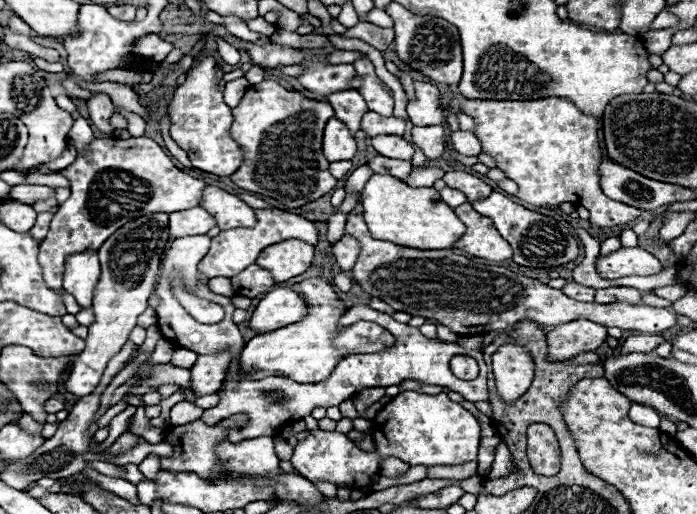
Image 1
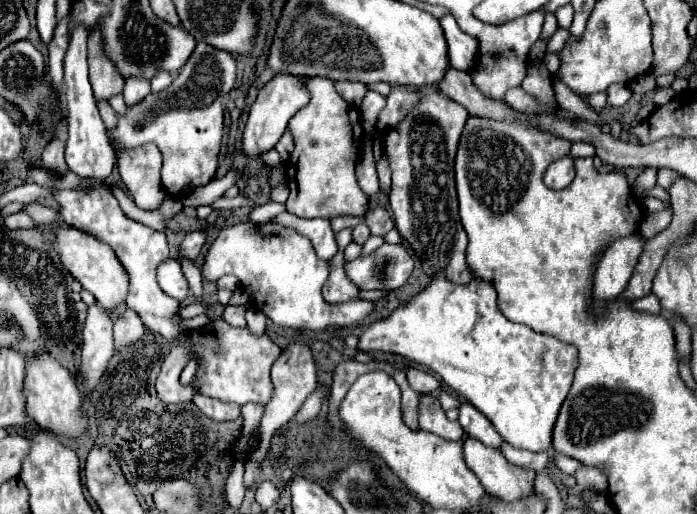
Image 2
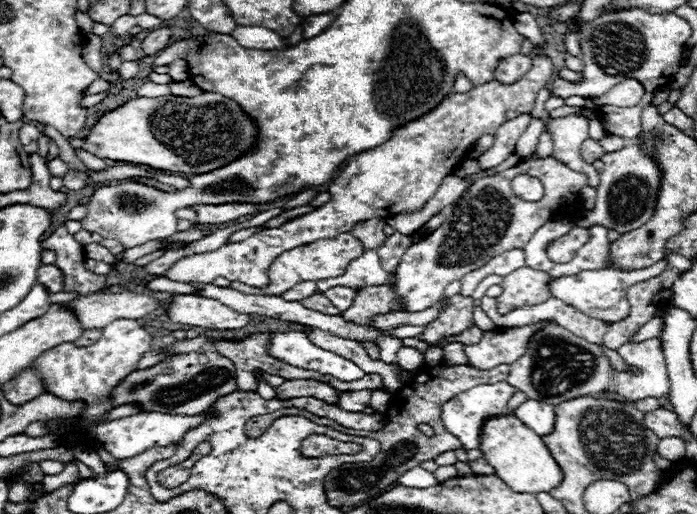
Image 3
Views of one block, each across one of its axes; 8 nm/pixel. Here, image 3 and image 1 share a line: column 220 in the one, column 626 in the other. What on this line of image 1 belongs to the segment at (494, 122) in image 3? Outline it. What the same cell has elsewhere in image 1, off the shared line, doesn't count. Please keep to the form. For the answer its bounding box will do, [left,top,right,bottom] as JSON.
[596,248,660,280]

